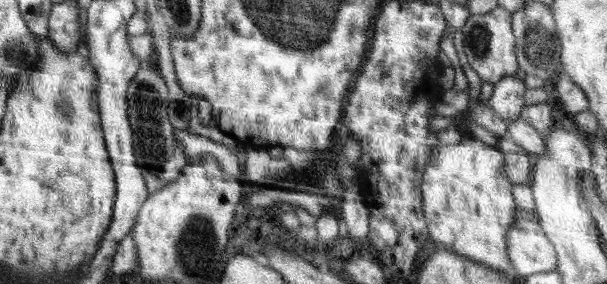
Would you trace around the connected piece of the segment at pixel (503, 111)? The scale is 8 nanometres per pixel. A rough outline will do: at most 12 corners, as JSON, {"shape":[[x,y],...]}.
{"shape":[[517,75],[494,83],[486,103],[510,125],[519,118],[526,88]]}

